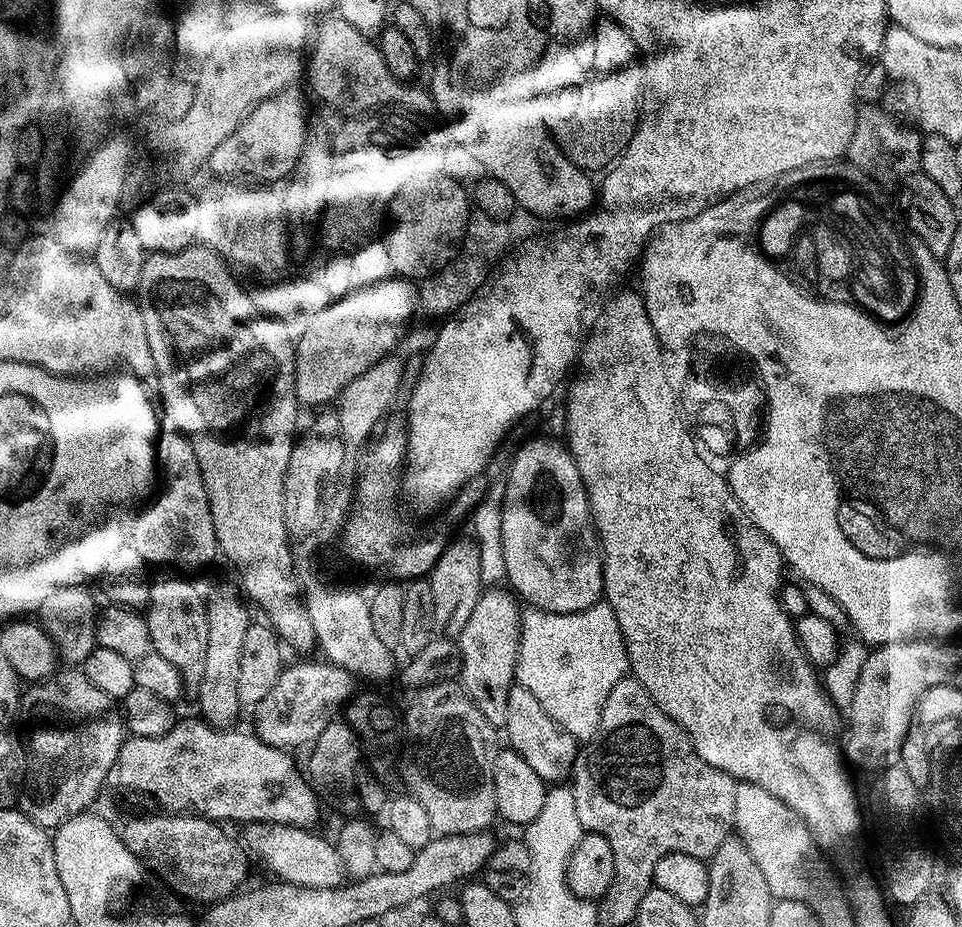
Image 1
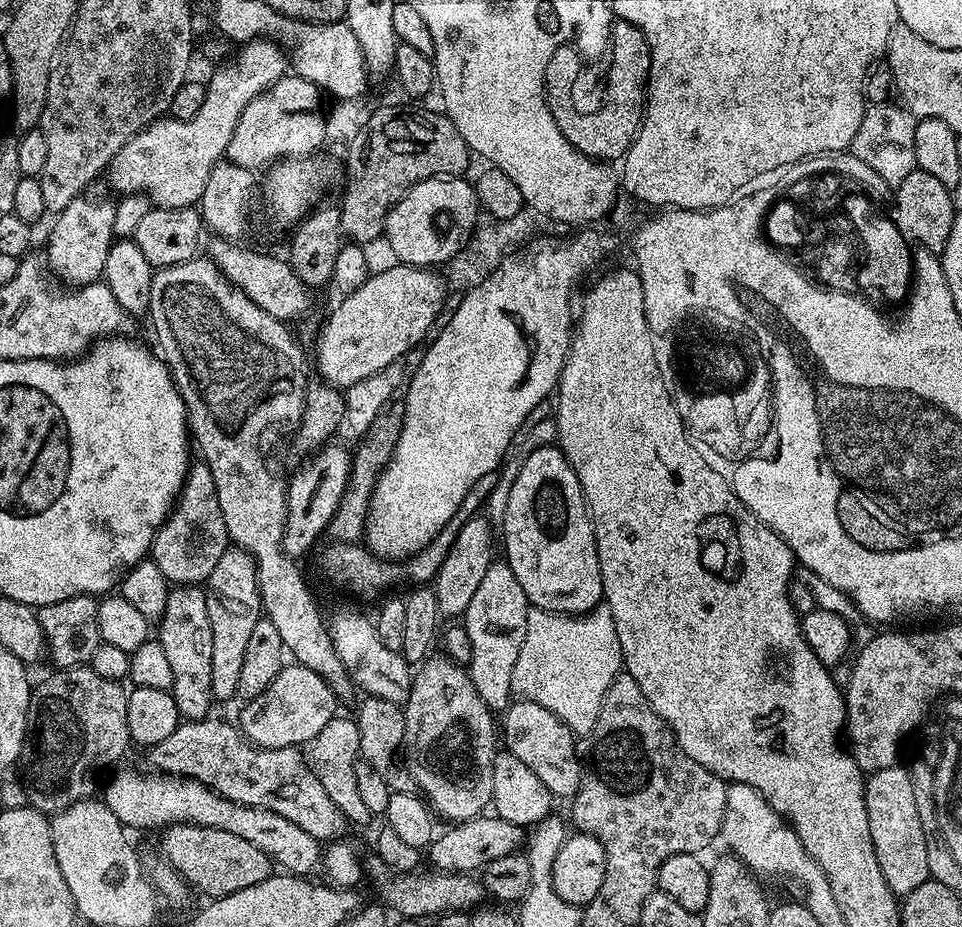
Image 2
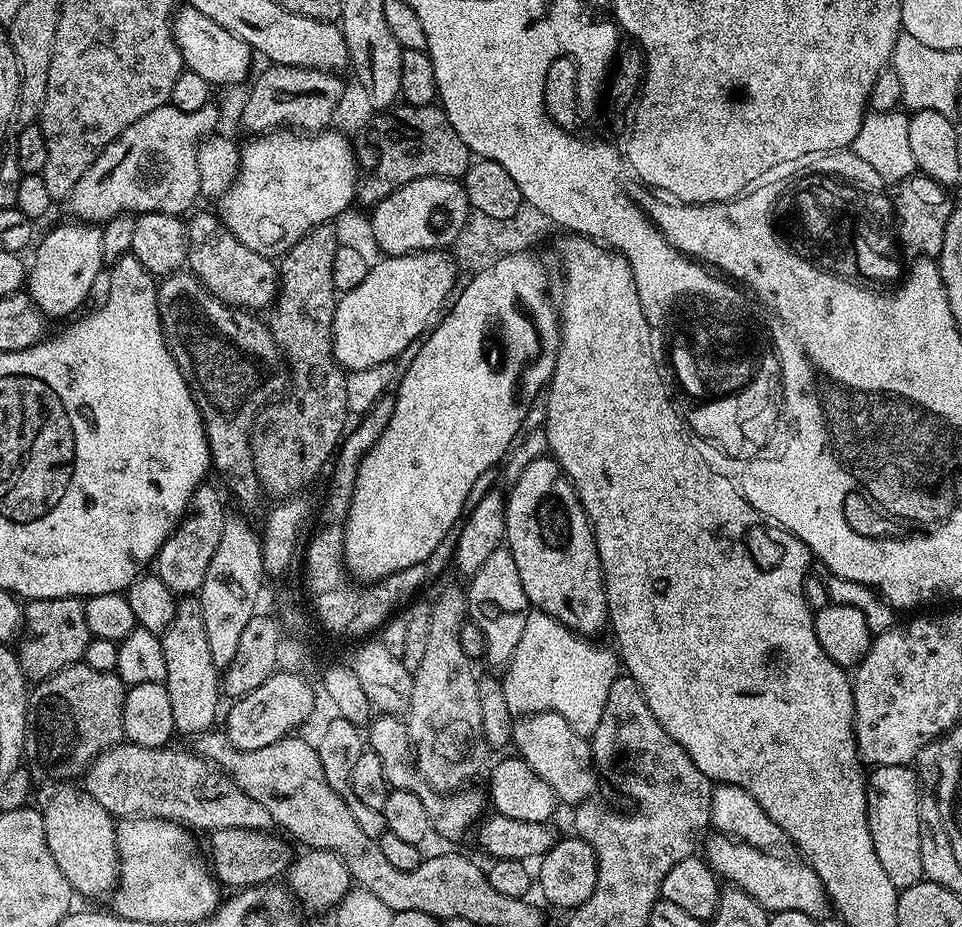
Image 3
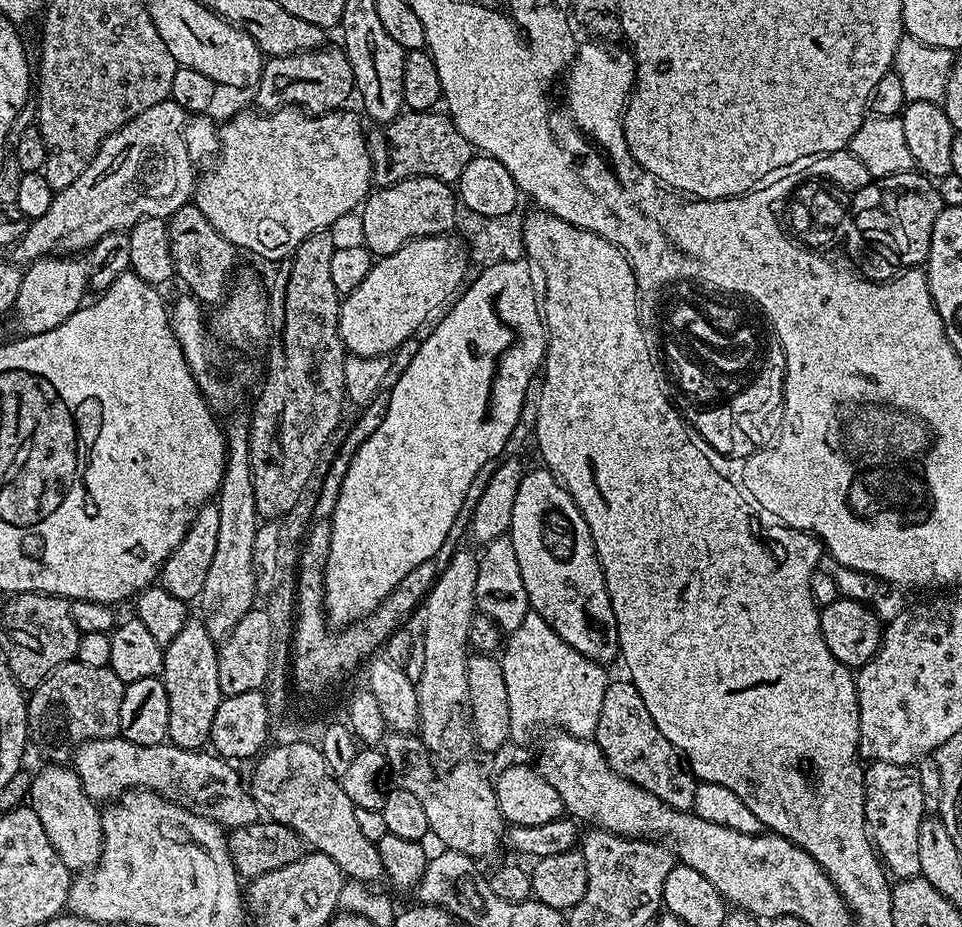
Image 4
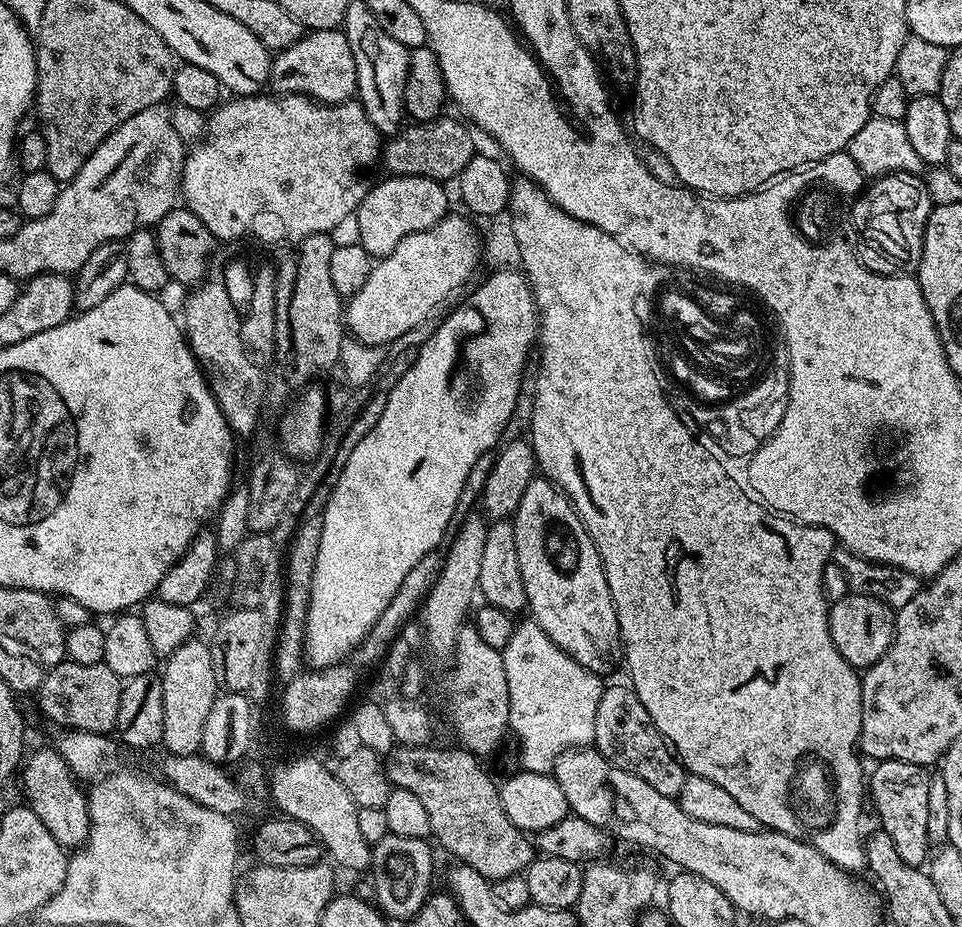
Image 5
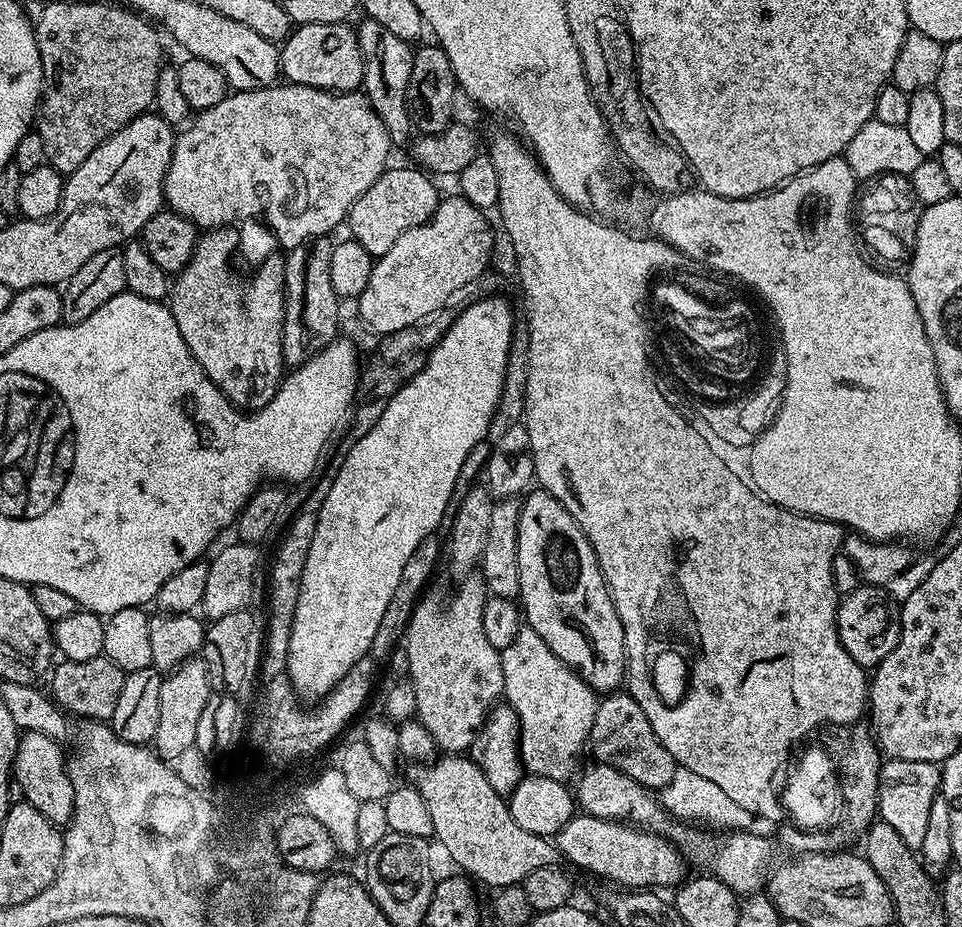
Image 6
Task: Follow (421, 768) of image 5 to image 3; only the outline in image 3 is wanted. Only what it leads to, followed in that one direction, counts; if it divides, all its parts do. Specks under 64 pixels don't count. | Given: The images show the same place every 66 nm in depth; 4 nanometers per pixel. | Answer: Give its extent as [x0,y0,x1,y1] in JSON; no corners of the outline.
[366,715,486,840]

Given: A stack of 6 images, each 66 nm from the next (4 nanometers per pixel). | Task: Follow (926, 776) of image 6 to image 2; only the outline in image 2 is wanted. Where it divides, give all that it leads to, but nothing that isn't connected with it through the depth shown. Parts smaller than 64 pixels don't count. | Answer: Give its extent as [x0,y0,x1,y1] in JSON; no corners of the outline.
[864,766,930,897]

